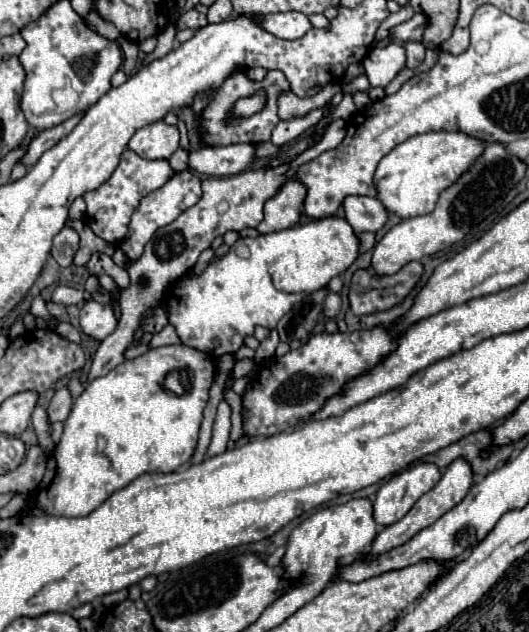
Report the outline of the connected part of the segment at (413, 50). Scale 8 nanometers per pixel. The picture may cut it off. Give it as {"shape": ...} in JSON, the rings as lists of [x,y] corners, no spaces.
{"shape":[[[407,42],[407,68],[417,68],[425,58],[425,46],[421,42]]]}

